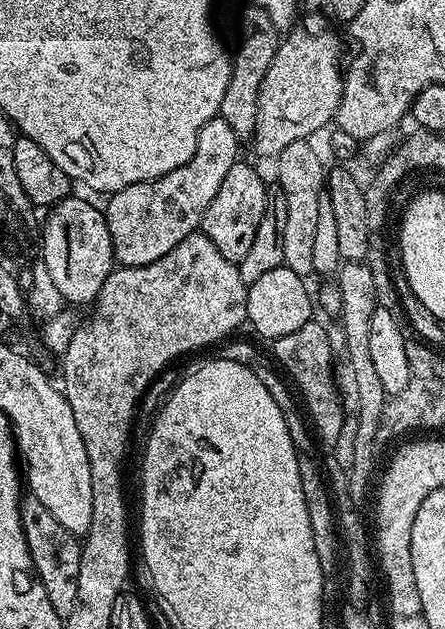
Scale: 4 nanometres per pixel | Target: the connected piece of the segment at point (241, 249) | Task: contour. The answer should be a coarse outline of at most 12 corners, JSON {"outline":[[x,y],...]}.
{"outline":[[227,170],[200,231],[239,265],[255,243],[267,180]]}

